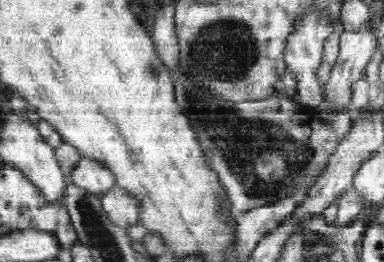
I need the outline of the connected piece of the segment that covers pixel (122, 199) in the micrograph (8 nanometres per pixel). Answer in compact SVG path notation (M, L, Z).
M113 185L101 196L101 204L112 224L127 230L131 226L140 223L139 214L141 209L139 201L122 188Z

